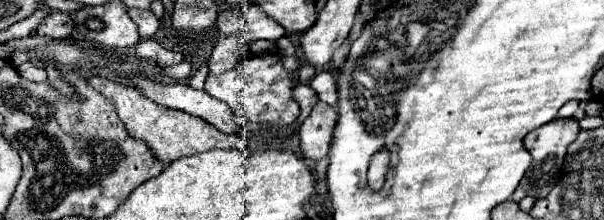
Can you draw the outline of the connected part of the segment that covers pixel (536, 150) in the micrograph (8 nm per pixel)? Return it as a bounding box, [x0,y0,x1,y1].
[519,118,581,198]

